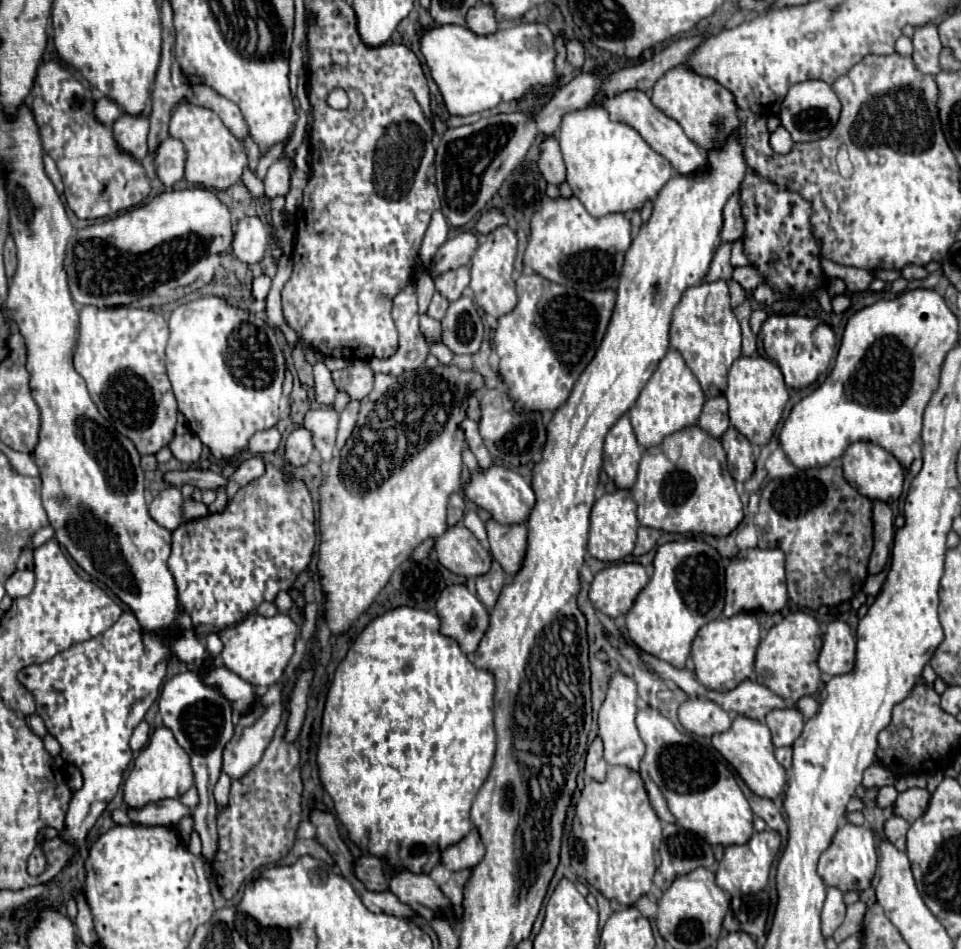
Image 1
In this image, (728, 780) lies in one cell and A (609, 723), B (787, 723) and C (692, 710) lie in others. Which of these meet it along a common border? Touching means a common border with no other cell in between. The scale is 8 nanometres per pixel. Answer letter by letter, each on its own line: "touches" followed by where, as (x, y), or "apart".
A: touches (640, 737)
B: apart
C: touches (694, 734)

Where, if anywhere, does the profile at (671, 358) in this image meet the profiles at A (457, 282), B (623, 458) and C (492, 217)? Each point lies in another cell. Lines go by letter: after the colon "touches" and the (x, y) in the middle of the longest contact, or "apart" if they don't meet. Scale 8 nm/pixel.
A: apart
B: touches (634, 432)
C: apart

